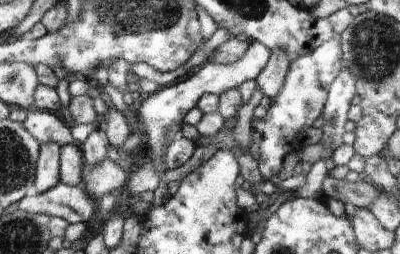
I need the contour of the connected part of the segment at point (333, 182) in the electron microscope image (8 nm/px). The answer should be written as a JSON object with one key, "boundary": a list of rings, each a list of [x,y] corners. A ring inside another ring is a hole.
{"boundary":[[[327,176],[322,183],[322,191],[325,197],[337,199],[345,205],[351,203],[357,208],[368,209],[375,199],[379,199],[381,191],[369,181],[350,182],[347,178],[342,180]]]}

